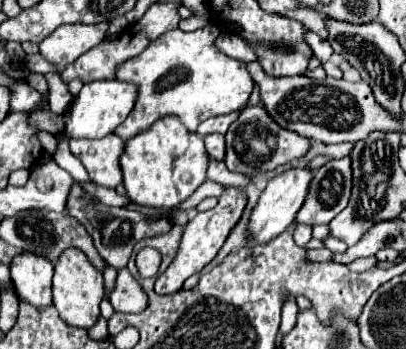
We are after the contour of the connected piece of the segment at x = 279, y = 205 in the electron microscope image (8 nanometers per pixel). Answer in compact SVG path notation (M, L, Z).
M305 166L305 168L289 168L289 170L277 174L275 178L269 180L265 192L261 194L257 206L251 214L251 222L249 222L251 240L255 244L263 244L263 242L273 240L273 236L285 232L285 228L293 224L295 214L299 212L299 208L303 206L303 202L307 198L311 178L313 178L313 170L309 166Z

